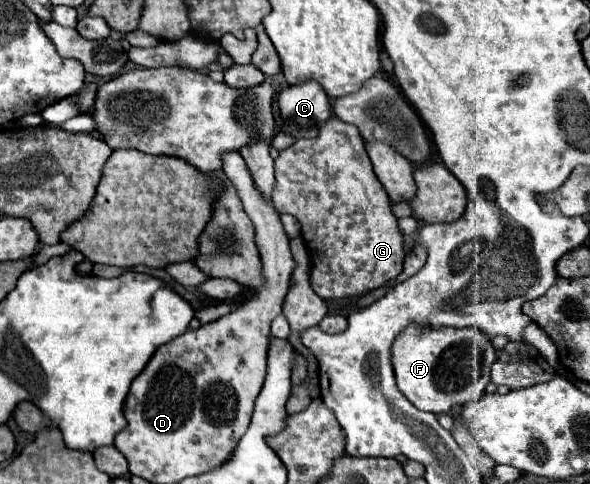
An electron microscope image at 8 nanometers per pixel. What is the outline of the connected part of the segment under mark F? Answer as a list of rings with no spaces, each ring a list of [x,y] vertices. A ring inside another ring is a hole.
[[[409,324],[393,342],[391,350],[397,386],[411,404],[425,412],[445,414],[451,406],[477,400],[491,382],[491,364],[497,352],[491,340],[475,326],[427,328]]]

